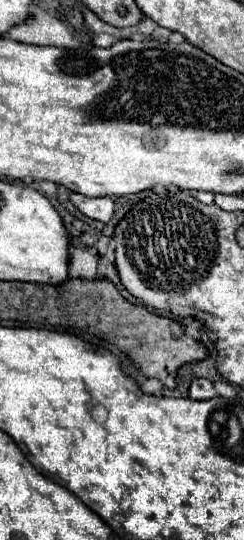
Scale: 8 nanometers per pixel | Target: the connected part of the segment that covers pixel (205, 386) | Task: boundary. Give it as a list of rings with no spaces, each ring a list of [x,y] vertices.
[[[196,378],[190,384],[190,398],[192,400],[206,400],[206,398],[214,398],[218,392],[214,390],[214,384],[210,380],[204,378]]]

